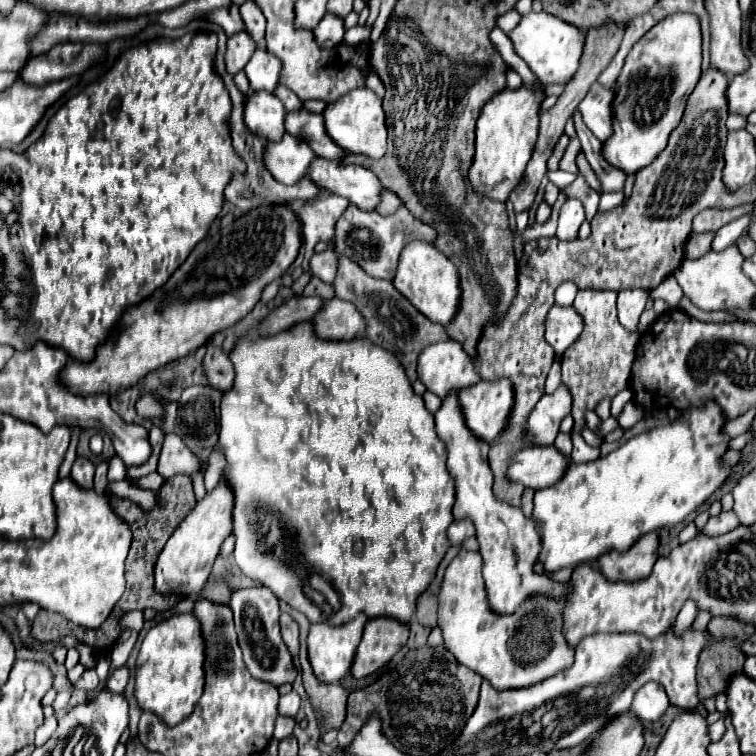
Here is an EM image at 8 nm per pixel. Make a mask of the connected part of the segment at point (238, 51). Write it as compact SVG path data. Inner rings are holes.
M239 31L227 39L227 51L225 51L225 67L231 75L239 73L245 63L249 61L249 55L253 55L255 43L245 35L245 31Z

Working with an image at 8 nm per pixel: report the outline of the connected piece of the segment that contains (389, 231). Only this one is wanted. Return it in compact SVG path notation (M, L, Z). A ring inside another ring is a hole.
M351 203L341 215L341 219L337 221L335 247L343 255L349 255L349 259L353 259L367 275L375 279L391 281L395 277L399 253L403 251L403 247L415 239L433 243L435 237L437 237L437 231L433 231L433 227L421 223L419 219L413 219L407 207L401 207L397 213L383 217L383 215L377 215L377 211L361 211Z

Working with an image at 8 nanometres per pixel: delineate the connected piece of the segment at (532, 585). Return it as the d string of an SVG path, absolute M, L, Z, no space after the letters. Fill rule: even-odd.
M449 391L439 411L435 413L435 431L447 445L447 469L455 479L455 519L459 521L463 517L469 517L477 529L477 541L481 545L483 557L483 579L487 585L491 609L499 615L513 613L515 607L519 607L533 591L545 591L553 597L563 595L563 583L557 583L547 575L533 573L533 565L537 561L537 555L541 553L541 539L535 529L535 523L527 519L521 509L511 507L493 497L493 473L487 463L489 445L483 439L475 437L473 431L465 425L457 391Z

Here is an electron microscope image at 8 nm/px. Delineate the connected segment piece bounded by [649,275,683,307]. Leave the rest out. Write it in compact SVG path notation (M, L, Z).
M673 275L669 279L665 279L665 283L661 283L659 287L655 287L649 293L649 299L652 301L662 299L669 303L669 307L677 307L681 297L683 297L683 291L681 291L681 287L679 287L679 283L675 281Z

